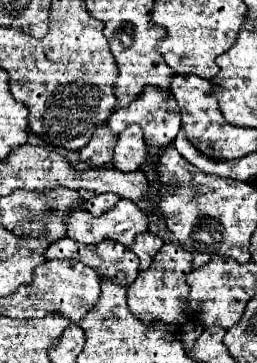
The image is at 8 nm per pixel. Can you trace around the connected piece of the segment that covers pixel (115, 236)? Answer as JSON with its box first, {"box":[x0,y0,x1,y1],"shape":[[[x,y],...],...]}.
{"box":[66,199,148,247],"shape":[[[120,199],[116,207],[100,217],[92,217],[84,205],[72,207],[66,219],[66,235],[80,243],[100,243],[104,239],[132,247],[138,233],[148,231],[146,215],[128,199]]]}

